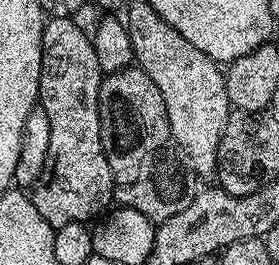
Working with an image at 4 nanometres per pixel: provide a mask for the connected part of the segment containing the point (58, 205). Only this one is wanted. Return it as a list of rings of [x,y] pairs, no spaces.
[[[48,17],[43,23],[43,55],[38,105],[43,107],[45,116],[49,116],[49,156],[45,160],[45,168],[41,172],[39,181],[35,183],[29,194],[37,212],[41,212],[47,223],[56,228],[74,222],[98,219],[112,205],[116,187],[109,172],[109,160],[105,160],[105,152],[101,144],[99,89],[105,75],[97,64],[97,52],[91,43],[91,34],[83,31],[74,22],[76,21],[74,17],[60,17]]]

